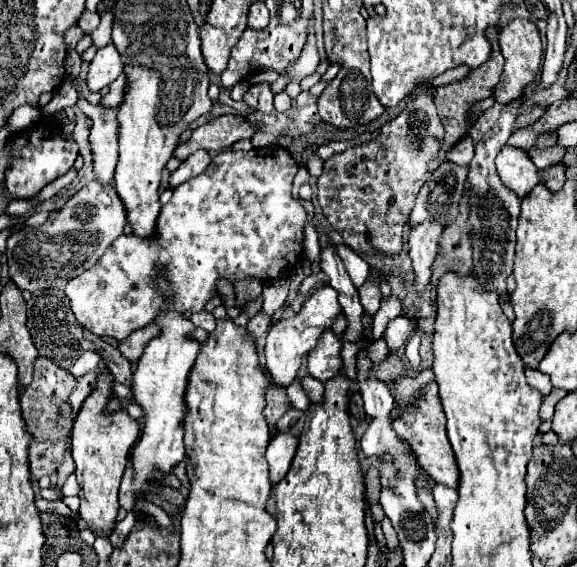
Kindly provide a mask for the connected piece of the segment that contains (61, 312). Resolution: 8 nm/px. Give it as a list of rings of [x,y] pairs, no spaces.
[[[41,289],[39,293],[31,293],[27,301],[27,329],[33,337],[33,343],[39,355],[55,361],[55,365],[67,369],[77,357],[85,351],[103,351],[105,343],[101,337],[89,333],[79,325],[75,315],[71,313],[71,303],[61,289]]]

